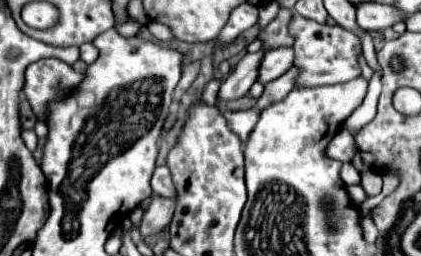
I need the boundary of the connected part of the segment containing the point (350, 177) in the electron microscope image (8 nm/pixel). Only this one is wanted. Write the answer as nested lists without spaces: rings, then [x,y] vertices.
[[[343,163],[340,175],[345,186],[359,184],[361,180],[360,172],[353,167],[352,163]]]

